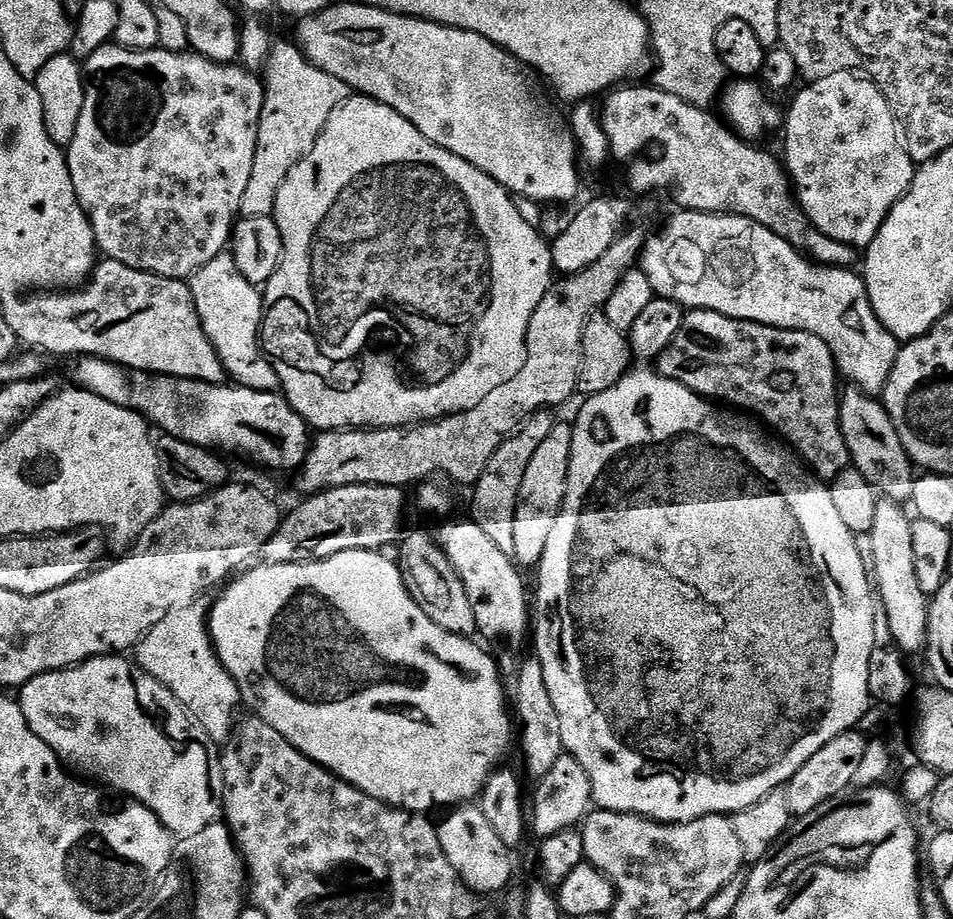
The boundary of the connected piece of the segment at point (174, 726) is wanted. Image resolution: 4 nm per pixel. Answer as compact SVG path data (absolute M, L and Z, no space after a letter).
M119 655L95 656L93 660L77 664L74 668L65 668L63 672L47 672L26 682L18 692L18 703L22 714L26 714L26 722L30 726L30 730L34 734L38 734L38 738L42 738L42 742L46 742L46 746L50 746L50 750L56 752L56 757L60 759L61 765L65 769L71 770L77 777L83 778L85 781L95 782L113 793L123 794L140 804L145 804L159 818L165 830L172 833L177 841L194 838L194 834L199 834L202 830L206 830L206 826L217 823L222 816L224 772L220 768L219 755L211 756L208 753L209 745L206 743L205 737L198 734L188 713L181 704L176 703L176 699L170 695L168 689L162 688L150 673L137 670L131 663L129 663L130 665L120 664L120 660Z

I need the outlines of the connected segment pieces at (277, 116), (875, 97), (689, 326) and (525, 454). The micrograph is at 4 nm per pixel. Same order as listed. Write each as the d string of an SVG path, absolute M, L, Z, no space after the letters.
M288 42L288 44L273 43L272 53L268 56L268 63L262 72L262 83L264 85L264 105L258 126L254 170L250 173L250 178L258 180L258 188L246 188L246 194L254 196L252 200L242 200L240 210L246 210L246 216L272 216L275 213L278 190L282 186L282 182L286 182L286 174L290 174L290 170L294 170L294 166L298 166L298 162L302 162L302 158L306 154L310 154L310 150L314 150L330 114L334 114L334 110L338 110L338 106L345 104L350 95L346 82L336 80L330 74L316 68L292 42Z
M839 72L823 76L820 80L813 80L792 100L792 105L786 108L786 119L782 124L784 132L784 156L783 163L790 177L790 183L794 189L794 195L800 205L800 209L808 216L808 221L822 234L830 238L848 244L857 250L867 249L872 243L872 239L878 234L882 222L890 214L890 210L901 198L908 193L908 187L912 184L912 179L916 176L917 165L912 163L910 154L902 139L902 129L897 121L892 107L886 102L886 98L878 90L878 86L863 75L854 72Z
M692 310L685 315L684 325L673 338L671 346L658 357L658 371L666 379L686 386L705 400L719 402L745 413L753 412L748 413L753 417L761 416L756 418L787 444L821 481L831 482L849 467L848 443L844 441L840 429L842 388L836 385L836 359L822 338L811 336L808 332L791 332L745 320L731 320L717 312Z
M551 411L535 412L529 420L520 425L520 431L514 433L498 450L494 450L494 458L486 466L486 470L476 479L472 496L472 523L482 526L482 530L498 545L502 554L512 557L514 554L514 514L518 506L518 494L522 490L522 478L526 478L526 470L538 451L538 446L554 430L558 422Z

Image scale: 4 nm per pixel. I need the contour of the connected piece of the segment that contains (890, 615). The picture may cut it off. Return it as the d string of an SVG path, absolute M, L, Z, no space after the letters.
M877 499L874 526L867 537L870 568L874 573L874 586L881 592L890 634L901 653L925 651L928 643L928 605L930 597L922 594L918 574L914 570L914 542L910 539L912 520L905 509L893 500Z

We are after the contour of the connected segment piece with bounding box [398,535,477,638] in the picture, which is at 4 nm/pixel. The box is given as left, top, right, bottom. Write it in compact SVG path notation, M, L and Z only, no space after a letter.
M407 536L403 537L399 545L398 567L404 573L404 585L407 586L408 593L414 598L414 602L418 602L418 606L422 606L422 614L426 614L430 622L442 626L442 630L450 634L475 637L477 630L474 610L470 610L470 598L466 598L466 590L453 570L452 563L444 557L435 543L424 544L420 536Z

